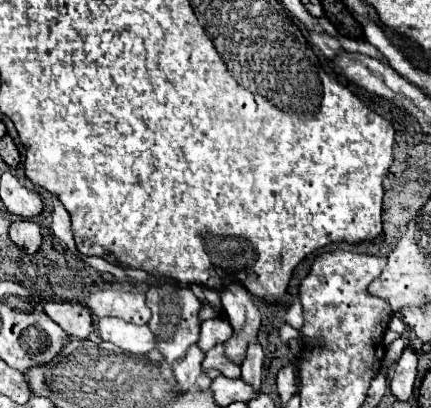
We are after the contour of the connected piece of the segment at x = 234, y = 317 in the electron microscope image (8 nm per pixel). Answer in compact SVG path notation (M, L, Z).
M226 281L226 287L220 291L220 299L222 299L222 307L224 307L224 313L232 325L232 337L224 343L224 353L226 353L226 359L228 361L234 361L234 363L242 363L244 357L246 357L246 349L248 349L248 341L256 341L256 335L258 335L258 329L260 329L260 313L252 301L252 295L236 281Z

